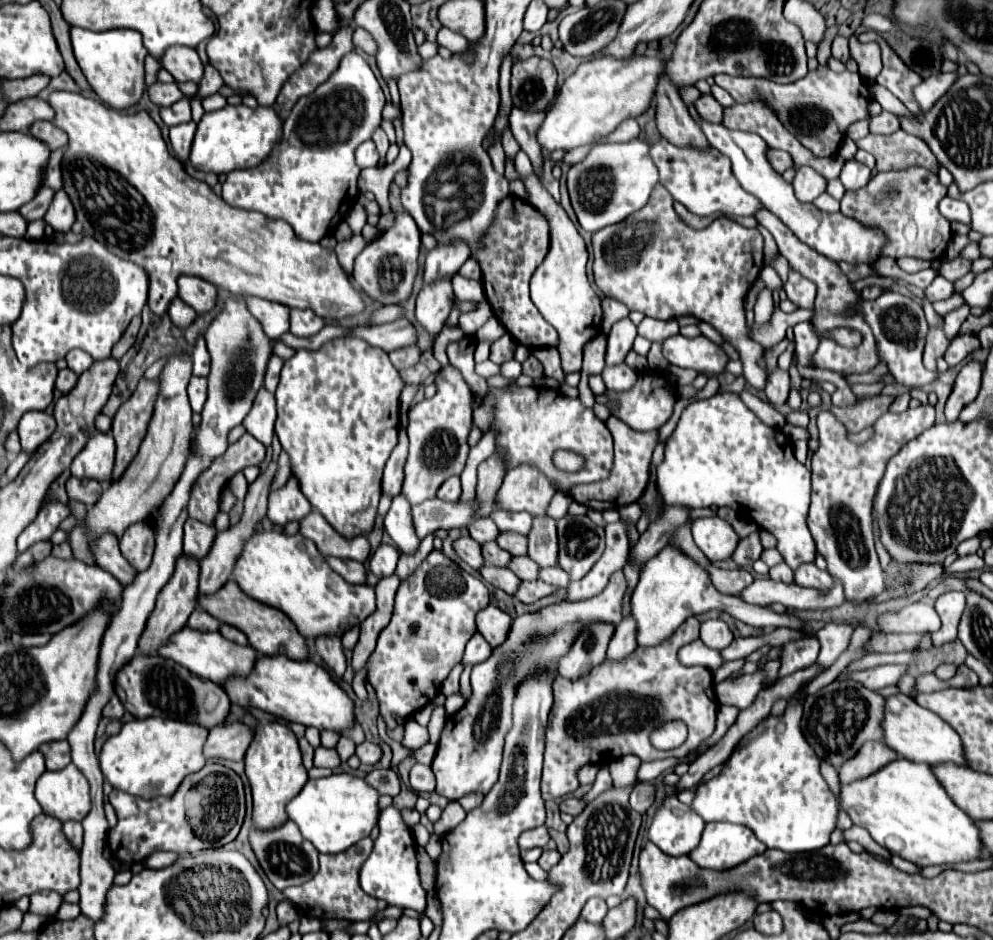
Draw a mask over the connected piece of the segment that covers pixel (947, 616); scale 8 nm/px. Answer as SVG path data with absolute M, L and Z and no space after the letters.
M955 590L945 592L935 600L935 606L937 606L935 610L941 618L941 628L935 634L931 634L931 640L933 640L933 646L943 646L957 638L957 626L959 626L963 610L967 606L965 594L955 592Z

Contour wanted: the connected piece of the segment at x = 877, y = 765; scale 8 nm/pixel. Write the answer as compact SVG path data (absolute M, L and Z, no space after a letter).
M865 742L863 748L855 754L855 758L847 760L839 770L841 784L855 782L859 778L867 778L875 772L879 772L883 766L893 762L897 758L895 750L881 742Z

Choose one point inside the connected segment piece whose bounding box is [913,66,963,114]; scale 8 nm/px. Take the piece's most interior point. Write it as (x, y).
(931, 89)

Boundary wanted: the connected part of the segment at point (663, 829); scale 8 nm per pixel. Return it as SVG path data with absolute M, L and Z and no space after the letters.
M667 794L655 810L649 840L655 842L665 854L683 856L697 848L705 822L681 804L675 794Z

